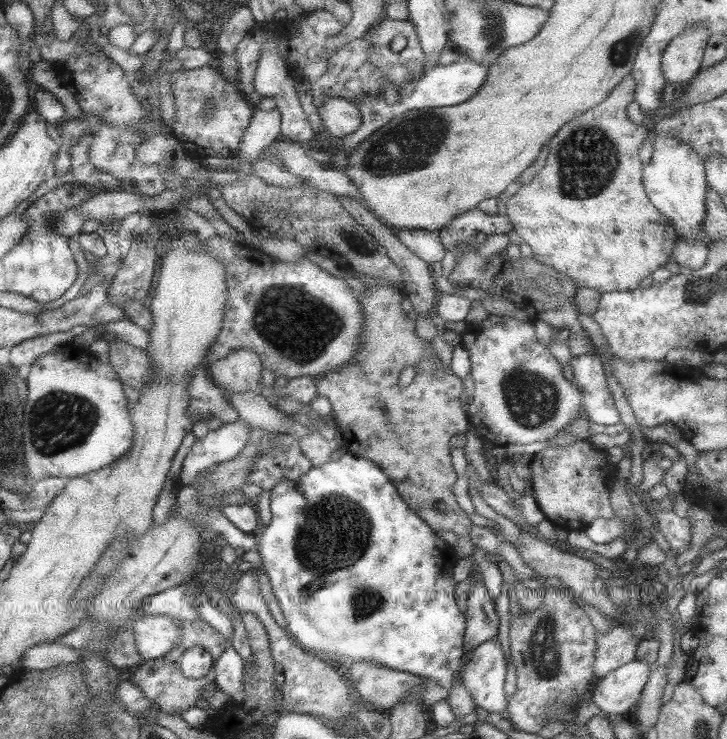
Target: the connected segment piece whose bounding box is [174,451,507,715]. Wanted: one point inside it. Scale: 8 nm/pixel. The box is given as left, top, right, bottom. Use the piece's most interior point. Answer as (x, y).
(354, 570)

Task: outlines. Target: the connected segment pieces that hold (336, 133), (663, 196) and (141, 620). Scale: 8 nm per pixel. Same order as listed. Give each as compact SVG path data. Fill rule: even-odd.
M327 98L316 109L316 114L327 136L339 140L355 131L361 120L356 106L343 98Z
M651 135L652 153L641 170L641 180L649 203L661 214L678 240L697 239L709 248L711 240L701 232L701 221L705 217L704 195L707 183L704 179L704 166L701 157L693 152L685 142L671 136Z
M164 615L139 617L130 624L133 631L133 643L141 660L155 660L167 654L177 638L179 626Z

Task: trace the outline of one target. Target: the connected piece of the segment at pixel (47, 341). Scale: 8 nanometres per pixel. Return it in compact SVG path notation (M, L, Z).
M68 331L65 332L51 332L45 336L37 336L30 340L19 343L15 348L11 348L8 355L8 363L17 371L17 374L27 380L27 373L31 363L35 362L37 357L46 354L47 352L54 352L62 345L71 343L73 336Z

